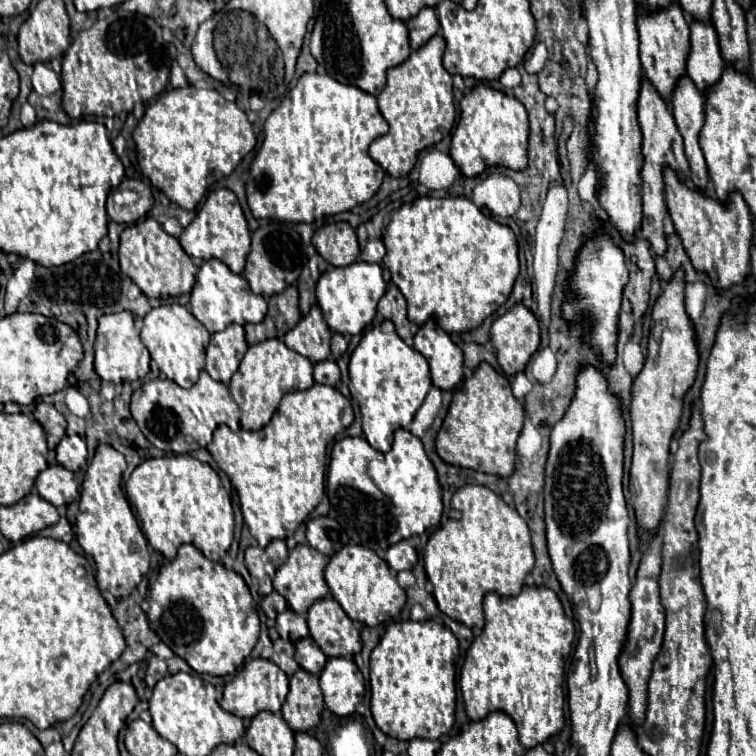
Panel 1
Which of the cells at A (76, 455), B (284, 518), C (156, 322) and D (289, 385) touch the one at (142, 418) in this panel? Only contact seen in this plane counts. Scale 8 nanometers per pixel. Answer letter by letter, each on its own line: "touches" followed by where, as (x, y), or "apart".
A: apart
B: touches (216, 428)
C: touches (179, 384)
D: touches (236, 404)

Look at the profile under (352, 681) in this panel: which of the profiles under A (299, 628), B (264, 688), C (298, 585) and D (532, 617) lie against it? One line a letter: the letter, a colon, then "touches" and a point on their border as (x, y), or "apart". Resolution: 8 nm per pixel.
A: apart
B: apart
C: apart
D: apart

